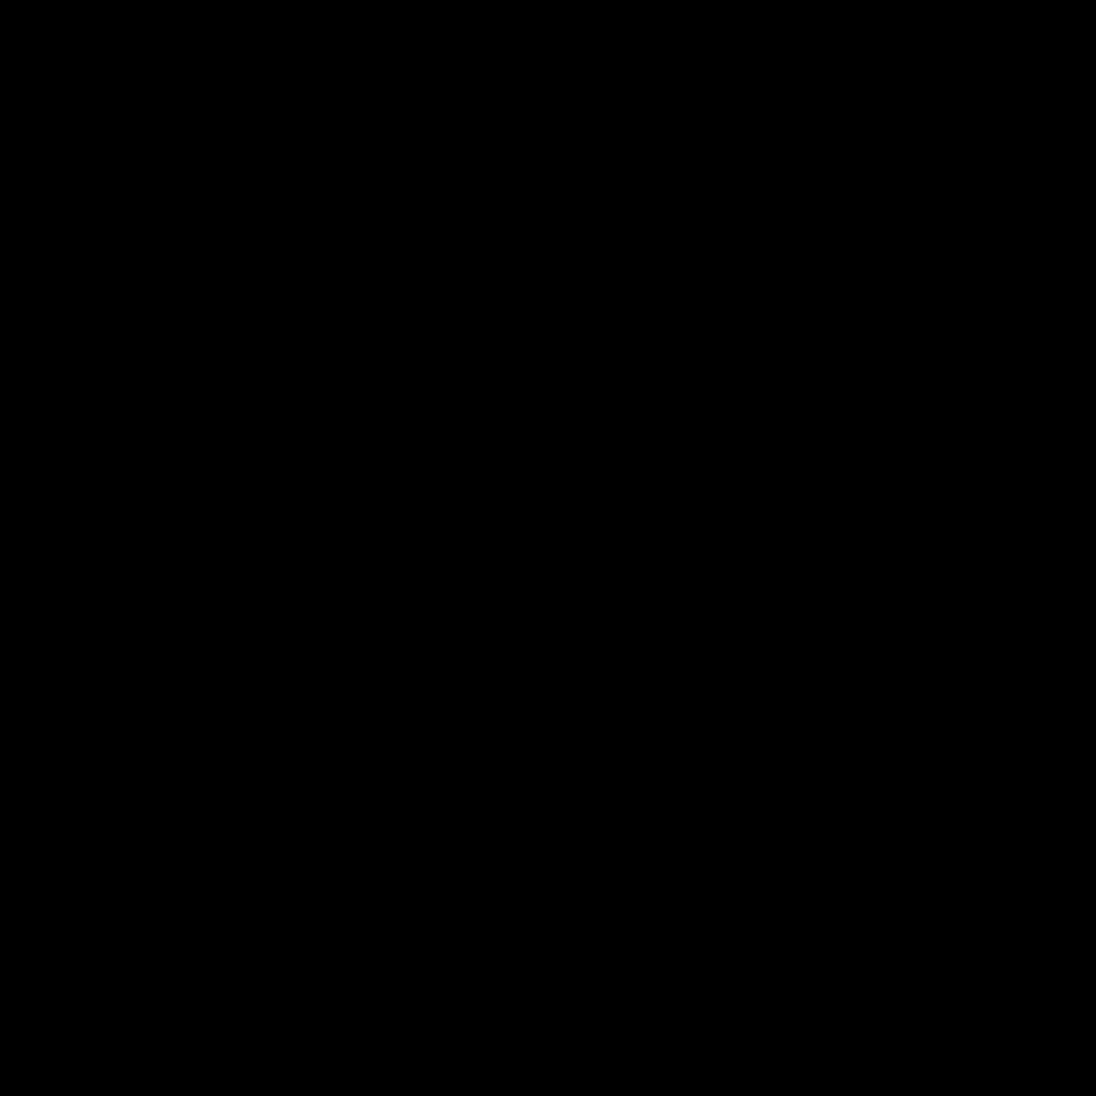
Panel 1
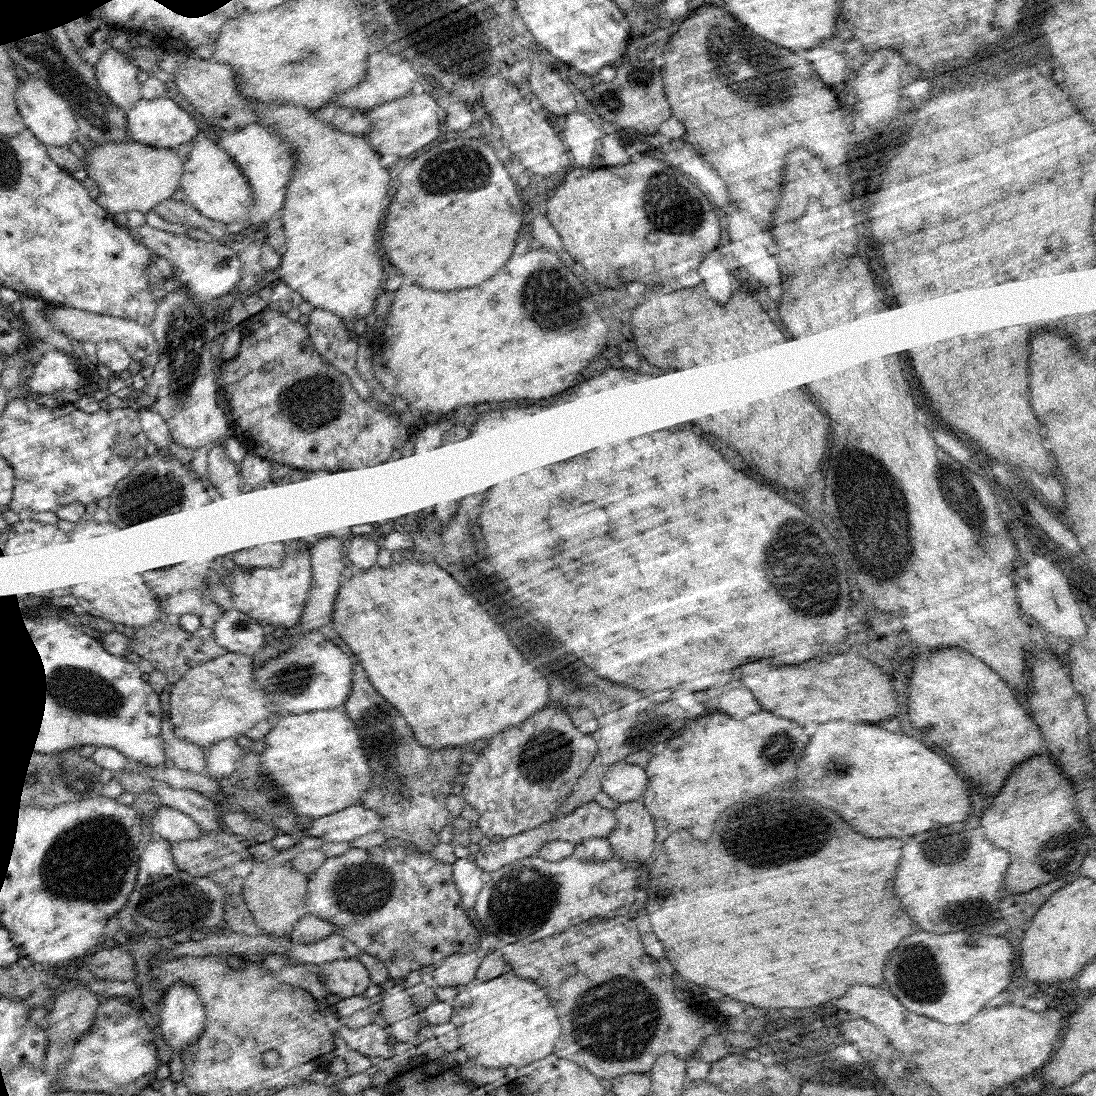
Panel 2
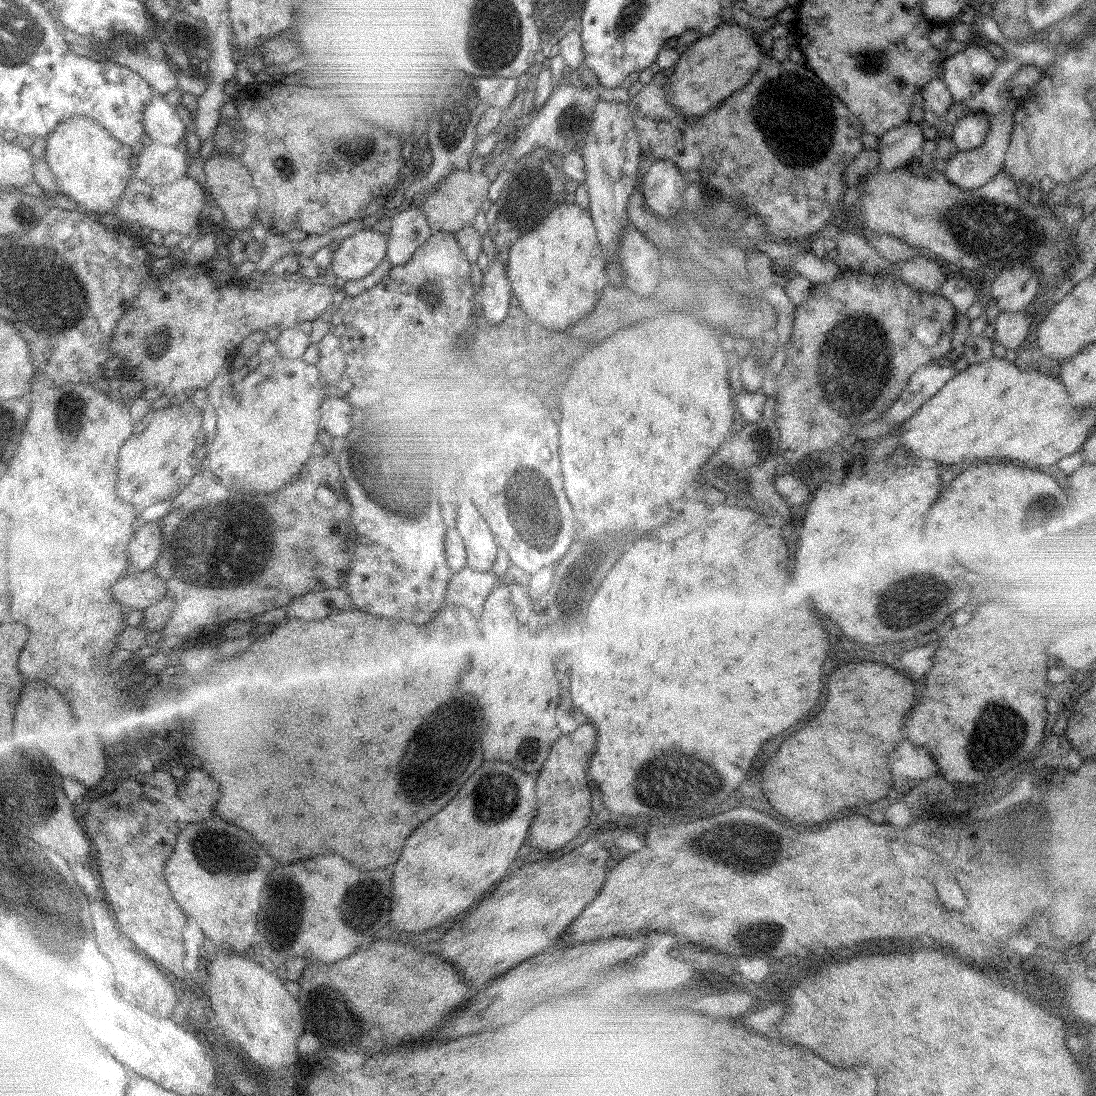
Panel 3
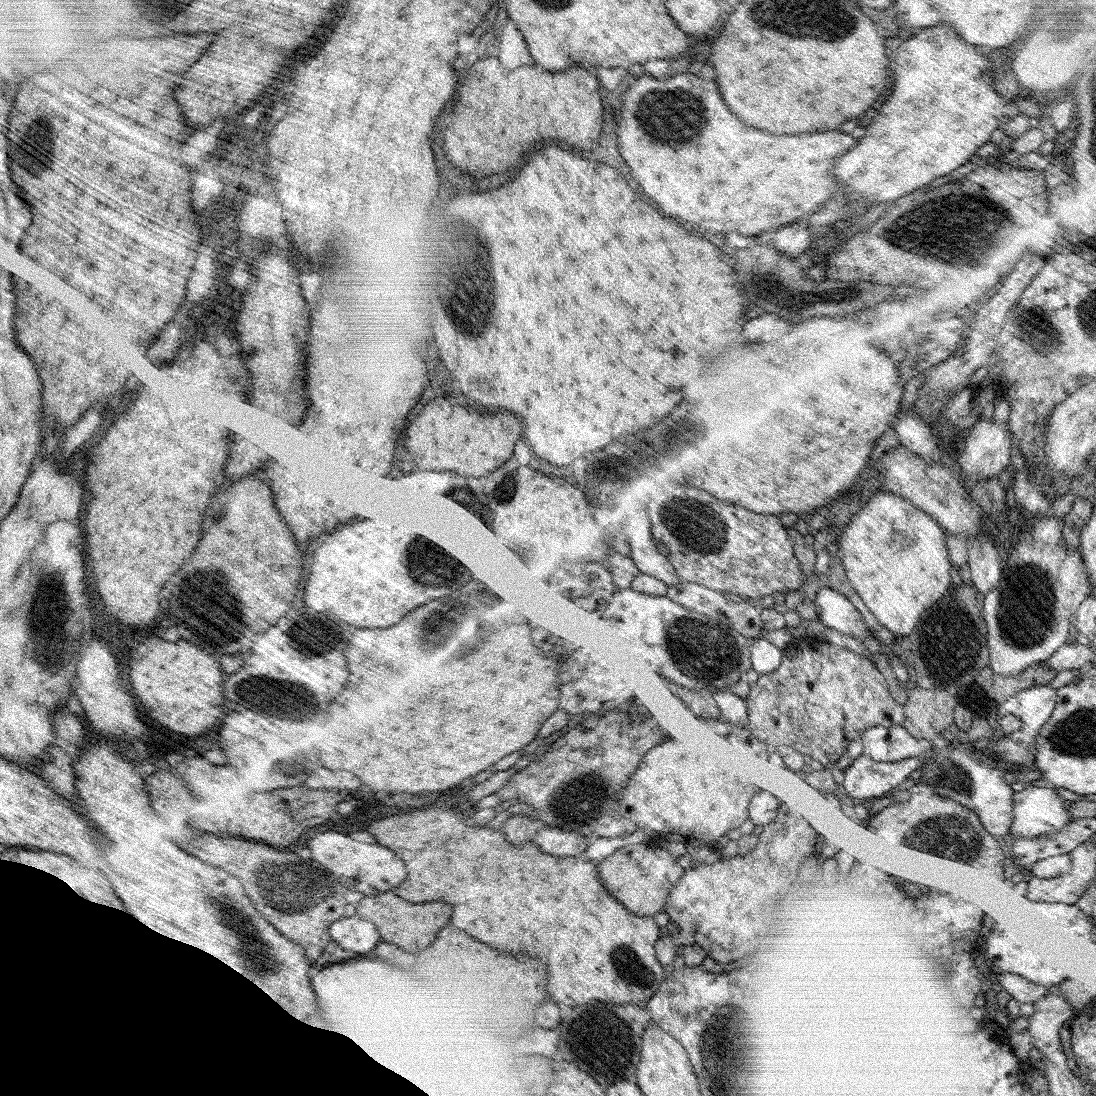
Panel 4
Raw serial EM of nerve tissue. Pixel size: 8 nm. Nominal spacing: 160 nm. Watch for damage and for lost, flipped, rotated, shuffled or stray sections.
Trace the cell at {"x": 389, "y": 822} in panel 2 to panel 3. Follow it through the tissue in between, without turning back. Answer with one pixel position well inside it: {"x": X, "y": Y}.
{"x": 546, "y": 356}

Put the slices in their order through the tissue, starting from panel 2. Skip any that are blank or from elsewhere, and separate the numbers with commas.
2, 3, 4

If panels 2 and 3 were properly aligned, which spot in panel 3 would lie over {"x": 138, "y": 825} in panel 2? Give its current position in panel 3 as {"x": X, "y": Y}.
{"x": 521, "y": 70}

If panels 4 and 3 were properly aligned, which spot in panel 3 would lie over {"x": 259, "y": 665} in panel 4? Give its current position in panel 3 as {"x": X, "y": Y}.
{"x": 307, "y": 947}

